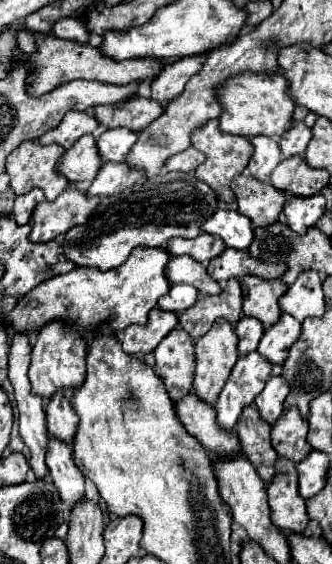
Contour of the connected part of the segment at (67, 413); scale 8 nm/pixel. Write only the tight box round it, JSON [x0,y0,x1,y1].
[44,392,78,444]

